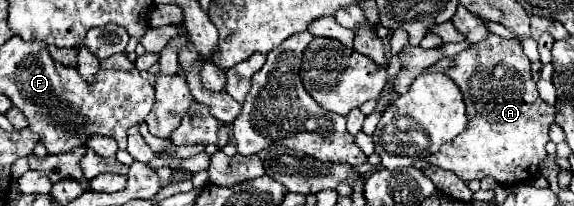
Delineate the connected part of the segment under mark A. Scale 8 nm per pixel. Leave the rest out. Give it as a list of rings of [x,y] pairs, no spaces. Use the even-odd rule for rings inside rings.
[[[488,35],[484,41],[470,45],[466,51],[452,57],[454,65],[446,69],[446,75],[460,87],[466,103],[468,127],[454,141],[446,143],[436,155],[430,155],[428,161],[436,167],[456,173],[464,181],[494,177],[500,185],[514,185],[526,181],[538,173],[538,163],[546,157],[548,131],[556,117],[556,107],[540,99],[536,83],[530,75],[530,61],[522,51],[522,45],[516,39],[502,39],[498,35]],[[496,65],[504,65],[506,75],[496,79]]]

